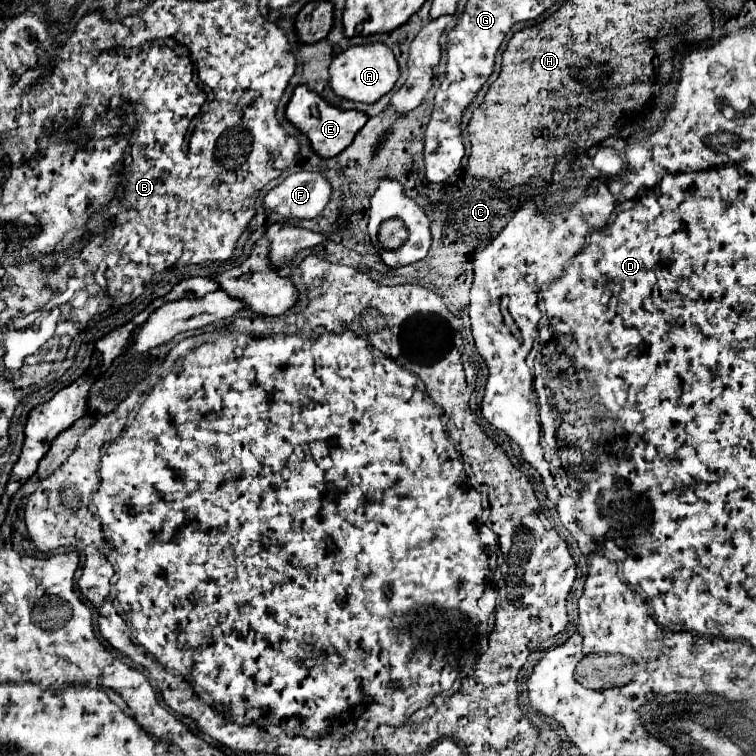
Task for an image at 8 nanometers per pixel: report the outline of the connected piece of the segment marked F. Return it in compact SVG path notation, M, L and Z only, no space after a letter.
M300 171L288 175L278 187L268 191L264 207L286 219L314 219L324 211L332 195L332 185L320 173Z

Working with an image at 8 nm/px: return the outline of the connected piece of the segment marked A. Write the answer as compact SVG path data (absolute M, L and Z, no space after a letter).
M368 43L368 45L352 45L346 51L342 51L330 65L330 85L336 91L336 95L360 101L360 103L374 103L388 91L392 91L394 83L400 77L398 61L392 53L392 49L384 43Z

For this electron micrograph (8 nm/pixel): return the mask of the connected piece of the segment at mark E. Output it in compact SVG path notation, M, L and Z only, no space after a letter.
M298 85L294 89L294 95L288 103L288 109L286 109L286 117L304 133L308 135L308 139L312 141L312 147L314 151L320 155L320 157L334 157L338 155L340 151L344 151L354 135L364 127L364 123L368 121L368 115L362 113L362 111L356 111L356 109L350 109L350 111L342 111L334 105L330 105L328 101L324 101L316 91L310 91L306 85Z

